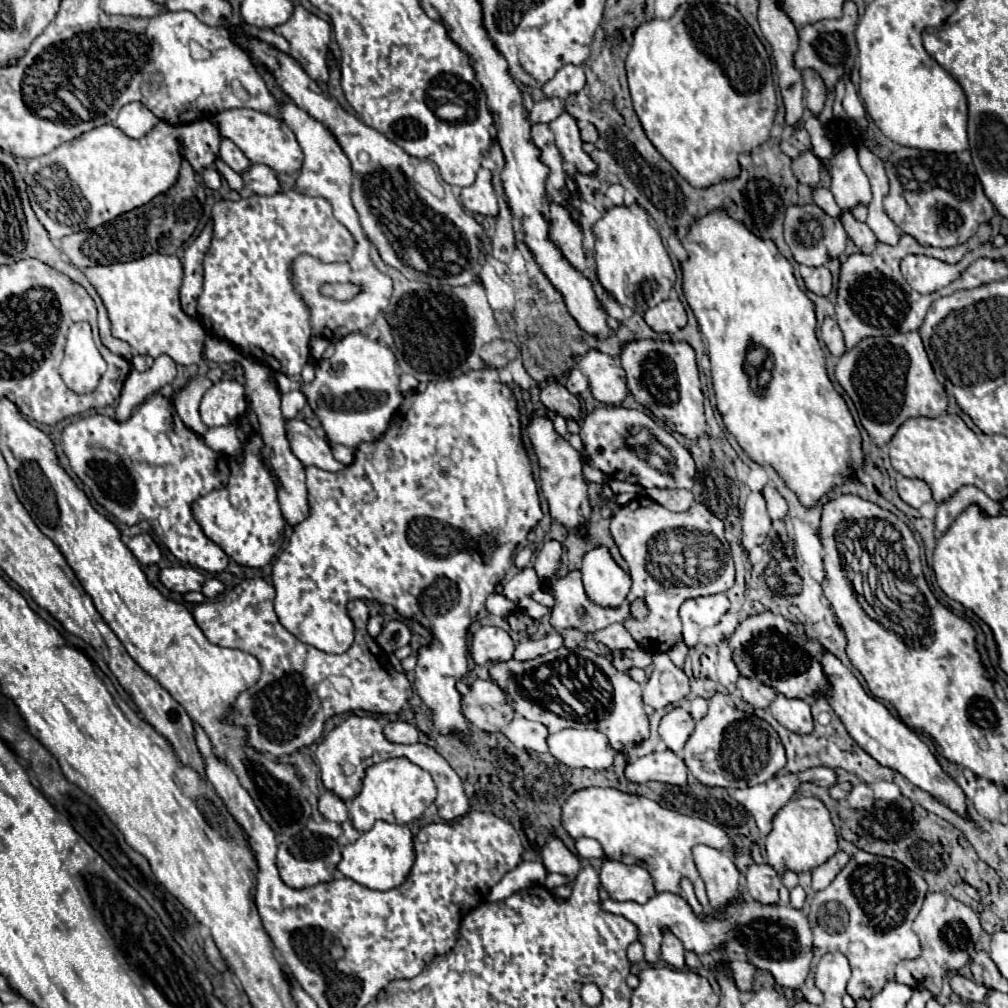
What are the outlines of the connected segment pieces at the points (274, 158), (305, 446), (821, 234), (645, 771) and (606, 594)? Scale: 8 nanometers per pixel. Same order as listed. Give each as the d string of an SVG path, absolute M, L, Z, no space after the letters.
M224 109L210 117L218 125L220 137L232 139L252 163L264 163L276 173L296 173L302 165L302 151L294 133L276 117L252 109Z
M304 419L286 421L286 437L290 441L292 453L300 459L304 467L316 465L326 471L340 471L344 467L332 457L330 443L320 437Z
M794 205L786 211L786 221L784 221L784 239L794 255L794 259L802 265L808 267L822 267L832 259L838 259L848 243L848 235L842 227L840 221L834 221L830 215L822 213L818 205Z
M670 751L650 753L646 757L628 763L624 775L632 783L648 783L648 781L662 781L668 785L688 783L688 769L684 761Z
M596 547L584 555L582 581L592 603L616 609L624 603L630 591L630 577L614 563L604 547Z

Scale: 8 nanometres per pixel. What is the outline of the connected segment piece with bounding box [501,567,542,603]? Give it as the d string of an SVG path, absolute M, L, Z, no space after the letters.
M526 567L502 586L501 594L512 599L512 603L518 603L523 597L531 596L540 587L542 583L538 581L536 573L530 567Z

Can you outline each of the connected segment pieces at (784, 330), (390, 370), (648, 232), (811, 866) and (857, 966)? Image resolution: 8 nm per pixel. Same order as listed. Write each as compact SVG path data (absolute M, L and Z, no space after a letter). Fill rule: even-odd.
M714 209L710 213L706 213L704 217L700 219L694 219L688 227L688 233L686 237L682 239L682 245L688 253L688 259L682 261L682 275L684 275L684 283L682 283L682 289L684 289L684 297L690 305L690 309L694 311L696 319L698 319L698 325L700 325L700 331L702 335L706 337L708 341L708 357L710 357L710 363L712 363L712 383L714 383L714 393L716 393L716 399L718 399L718 411L724 419L724 425L726 429L736 437L738 445L744 449L744 453L760 463L760 465L772 465L780 477L786 481L786 485L798 495L798 499L802 501L802 505L810 507L814 505L822 495L826 495L832 487L840 485L846 477L852 475L852 469L854 467L862 467L862 439L860 439L860 433L854 425L854 419L846 407L846 401L840 397L840 393L834 391L830 379L828 379L828 373L826 373L826 363L824 363L824 351L820 349L818 345L818 339L816 339L816 315L814 315L814 303L806 297L806 293L798 287L796 283L796 277L794 277L794 269L792 265L780 255L780 251L776 249L774 241L764 241L760 239L758 235L754 235L744 223L732 219L724 209ZM750 349L758 349L762 353L766 353L766 369L770 369L770 379L766 383L766 389L758 389L756 385L750 383L750 377L744 369L744 361L750 353Z
M356 331L336 341L336 353L328 361L330 365L316 365L316 379L310 385L300 381L294 383L294 389L302 389L308 403L316 405L316 415L332 445L342 443L356 449L362 441L380 437L402 403L396 357L384 343L368 339Z
M640 205L608 209L592 231L596 239L596 275L608 295L636 313L646 313L646 309L670 297L676 273L658 231Z
M800 797L788 801L772 821L772 831L766 837L766 851L766 863L772 865L780 877L786 871L810 873L826 863L838 851L838 841L834 825L830 821L830 813L824 803L816 797Z
M858 851L836 875L836 879L826 889L818 891L812 899L808 921L814 935L814 959L820 959L828 951L842 951L848 957L852 977L850 983L847 983L847 993L854 1001L862 997L872 999L886 987L886 983L894 981L894 967L900 961L920 957L920 943L916 933L912 931L912 923L922 909L926 891L926 881L906 869L906 865L902 865L900 861L888 857L874 857L870 853Z

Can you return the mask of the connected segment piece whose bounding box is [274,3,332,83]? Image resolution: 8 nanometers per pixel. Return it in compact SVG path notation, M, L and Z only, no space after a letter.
M296 3L290 19L284 25L274 27L274 31L290 43L290 55L316 83L328 81L326 45L330 43L332 33L326 21Z

